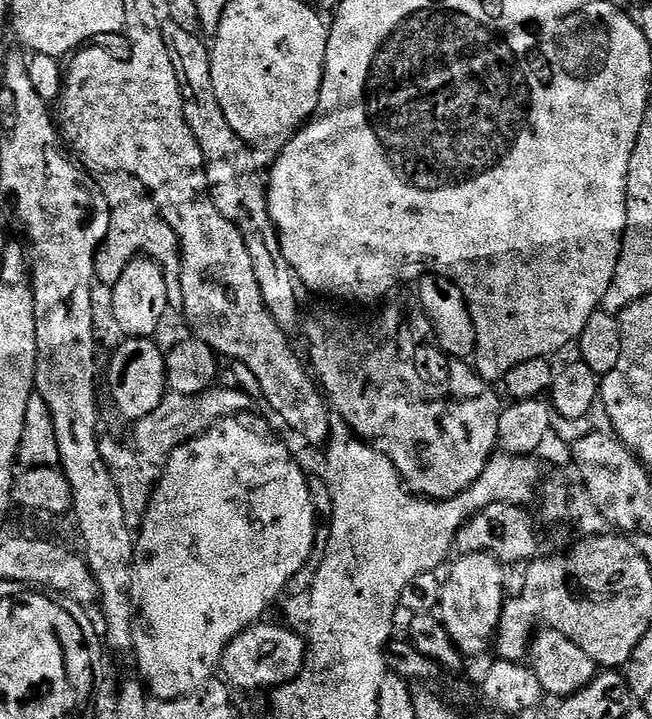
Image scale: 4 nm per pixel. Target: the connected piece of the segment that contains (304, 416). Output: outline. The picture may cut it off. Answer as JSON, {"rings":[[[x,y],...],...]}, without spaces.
{"rings":[[[207,195],[201,198],[196,208],[188,208],[188,212],[176,212],[176,208],[172,208],[167,219],[180,240],[181,282],[185,298],[182,316],[188,319],[189,326],[193,328],[191,331],[209,343],[213,351],[221,357],[233,356],[234,359],[241,360],[260,379],[260,388],[264,391],[265,398],[272,403],[273,410],[294,431],[301,432],[312,444],[327,445],[331,430],[329,401],[310,375],[305,361],[303,364],[296,357],[296,352],[288,341],[291,340],[289,333],[280,328],[272,317],[262,296],[258,278],[254,276],[254,262],[250,258],[250,250],[246,250],[244,235],[225,213],[216,209],[215,199]]]}

